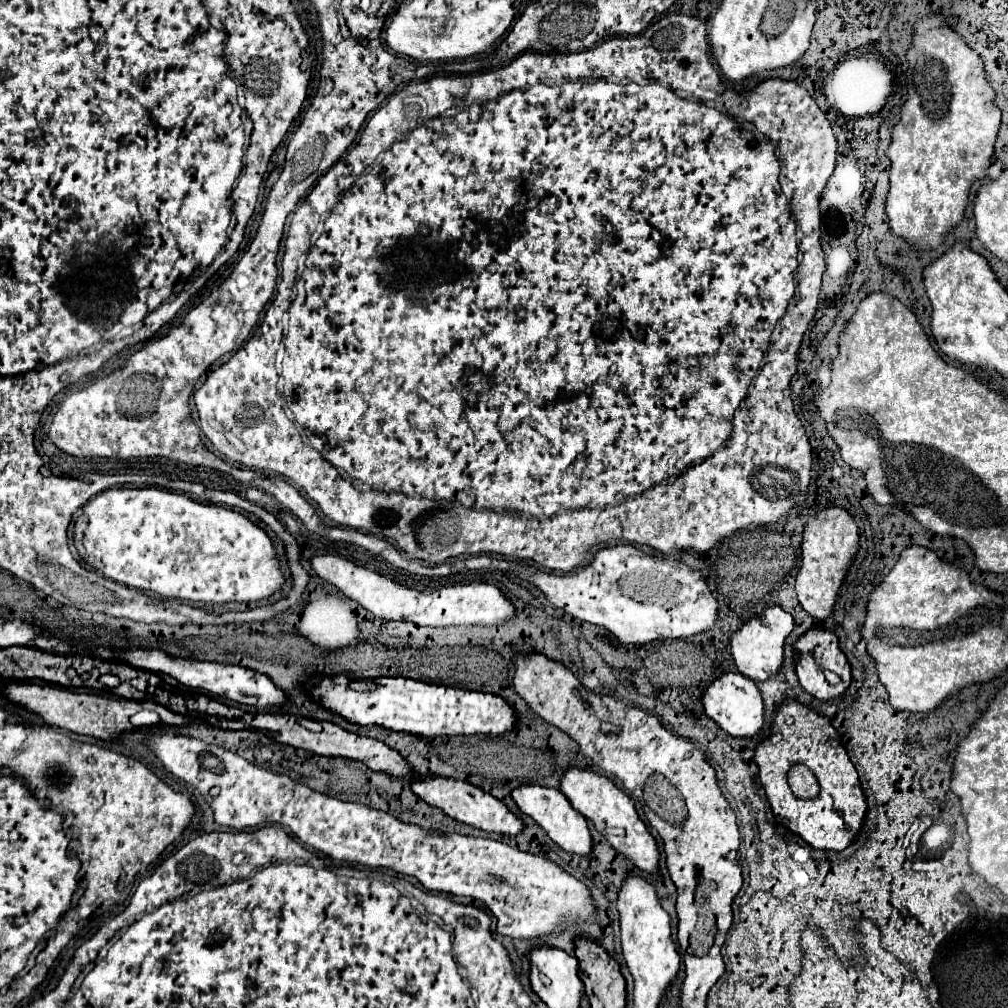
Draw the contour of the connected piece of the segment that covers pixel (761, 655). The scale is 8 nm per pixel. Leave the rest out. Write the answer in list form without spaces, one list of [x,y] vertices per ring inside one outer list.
[[[767,607],[759,617],[749,619],[747,623],[739,625],[735,633],[729,637],[731,657],[739,673],[747,675],[753,681],[765,681],[769,675],[777,675],[783,663],[783,641],[793,631],[795,623],[791,613],[783,611],[781,607]]]

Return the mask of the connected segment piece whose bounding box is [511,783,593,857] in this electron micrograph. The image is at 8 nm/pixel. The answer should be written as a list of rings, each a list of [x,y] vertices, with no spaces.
[[[521,785],[517,789],[511,791],[511,799],[517,803],[519,811],[529,815],[541,829],[547,831],[547,835],[567,853],[575,853],[575,855],[591,855],[593,849],[593,841],[591,841],[591,833],[587,827],[587,821],[583,819],[583,815],[579,815],[579,811],[575,811],[569,803],[569,799],[551,787],[541,787],[541,785]]]

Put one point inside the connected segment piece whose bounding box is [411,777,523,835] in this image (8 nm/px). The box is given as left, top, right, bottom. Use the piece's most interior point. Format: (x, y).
(459, 799)

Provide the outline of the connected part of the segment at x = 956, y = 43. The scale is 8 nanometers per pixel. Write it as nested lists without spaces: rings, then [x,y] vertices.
[[[929,13],[913,23],[913,43],[907,51],[907,65],[907,101],[901,107],[901,119],[891,131],[891,145],[887,149],[891,161],[891,189],[885,213],[895,235],[907,239],[915,247],[935,249],[941,245],[947,231],[963,219],[971,183],[987,177],[1001,111],[993,103],[995,91],[987,81],[983,59],[945,23],[945,15],[941,13]]]

